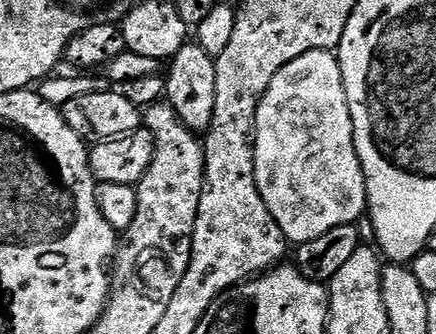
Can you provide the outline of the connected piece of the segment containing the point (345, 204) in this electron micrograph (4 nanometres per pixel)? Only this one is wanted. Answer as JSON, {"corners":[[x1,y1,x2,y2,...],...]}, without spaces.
{"corners":[[323,51,320,57,316,57,315,53,304,53,304,57,296,57,296,61,288,61,288,65,284,65,284,69,280,69,280,73,276,73,276,77,272,77,272,85,268,85,268,89,263,93,260,105,256,109,254,146,254,172,256,173,258,192,264,205,268,205,268,213,272,213,276,225,280,225,280,229,286,234,286,238,291,244,301,245,316,241,317,238,324,236,329,230,336,229,337,226,357,224,358,218,361,215,363,218,367,214,366,178,362,172,360,157,356,153,348,97,344,93,344,81,340,73,338,56,334,51]]}

